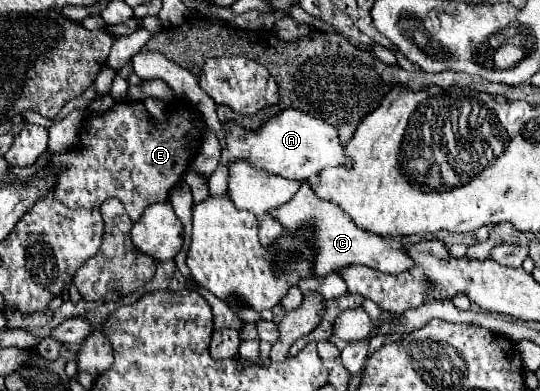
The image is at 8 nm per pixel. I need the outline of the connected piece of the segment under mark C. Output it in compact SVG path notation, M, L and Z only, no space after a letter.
M302 185L302 189L298 189L298 193L274 215L280 219L286 231L298 231L308 227L314 233L314 245L318 245L318 261L314 261L314 269L318 269L320 277L338 273L348 265L366 265L382 273L402 273L414 265L404 247L396 247L384 237L378 237L376 233L366 233L364 229L358 229L350 215L338 209L338 205L330 205L330 201L314 197L310 185Z

